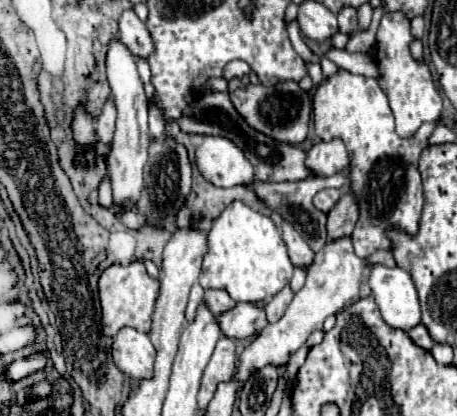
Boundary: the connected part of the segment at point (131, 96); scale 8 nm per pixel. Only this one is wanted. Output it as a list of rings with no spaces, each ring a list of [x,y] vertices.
[[[119,40],[111,42],[111,48],[107,52],[107,78],[113,90],[113,100],[117,106],[117,130],[111,142],[111,152],[107,156],[109,162],[109,180],[113,188],[113,202],[117,206],[133,208],[145,188],[143,184],[143,168],[147,162],[147,150],[149,150],[149,126],[147,126],[147,96],[143,90],[143,82],[137,74],[135,56],[131,50],[121,44]]]

